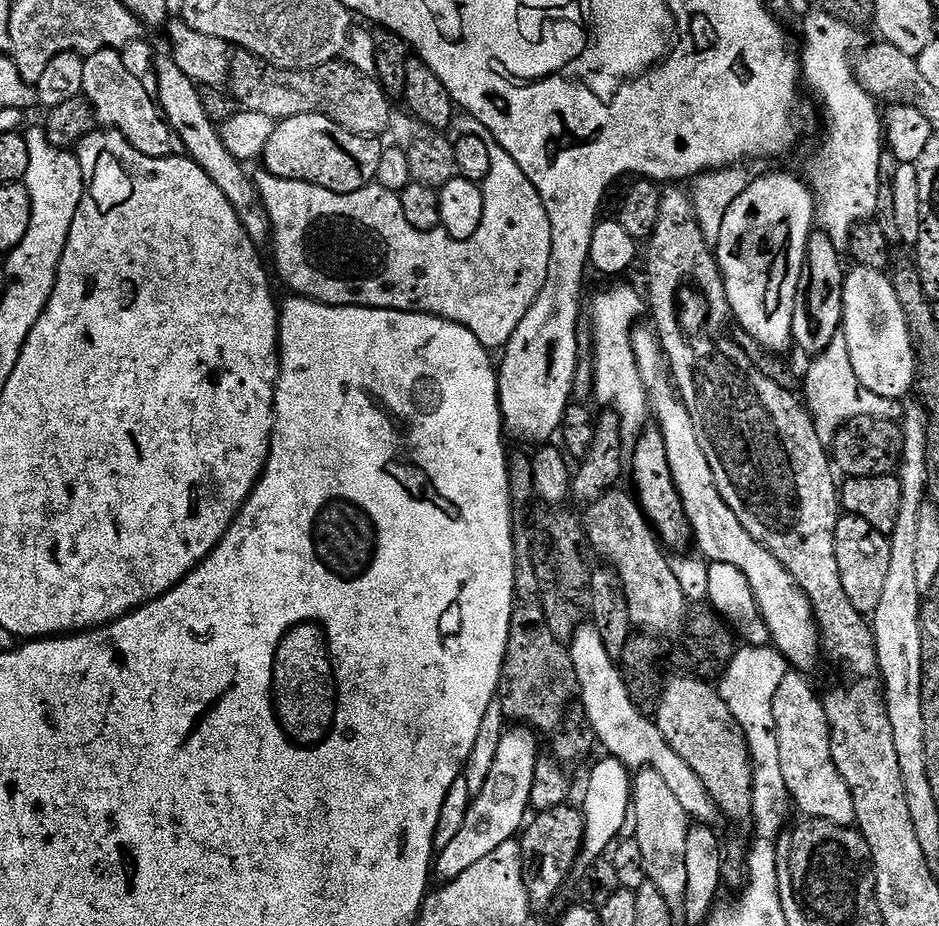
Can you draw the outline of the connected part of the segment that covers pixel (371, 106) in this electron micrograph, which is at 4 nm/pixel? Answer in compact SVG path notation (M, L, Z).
M236 50L230 56L227 87L230 89L232 99L243 111L266 114L266 118L277 122L286 118L294 118L298 114L322 114L322 118L330 118L330 122L342 126L350 134L369 138L383 137L383 132L392 124L393 101L384 92L383 86L375 75L362 69L356 69L345 63L343 59L331 60L305 72L287 72L284 68L275 68L265 60L258 59L254 54Z

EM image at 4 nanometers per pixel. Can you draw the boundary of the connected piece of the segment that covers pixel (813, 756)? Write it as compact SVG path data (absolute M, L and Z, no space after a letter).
M789 671L786 678L782 678L782 686L774 693L774 726L778 734L778 758L782 758L782 778L786 778L788 795L795 807L804 811L805 817L813 820L825 820L831 824L837 824L840 828L851 828L856 823L854 814L854 798L850 794L850 786L842 782L842 776L834 766L834 760L830 754L830 734L828 719L824 717L823 699L812 689L807 675L799 671Z

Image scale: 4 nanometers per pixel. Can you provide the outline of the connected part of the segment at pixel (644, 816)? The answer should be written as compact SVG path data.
M651 766L635 773L632 782L632 807L630 815L636 820L636 835L634 839L642 849L642 866L647 883L658 886L662 898L666 900L673 910L680 910L684 907L686 898L686 834L690 827L688 812L684 809L682 801L676 797L674 789L668 785L668 780L664 777L663 771Z

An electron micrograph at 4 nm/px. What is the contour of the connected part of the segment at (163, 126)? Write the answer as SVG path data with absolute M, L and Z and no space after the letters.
M103 48L84 60L82 95L91 104L97 125L120 132L134 150L150 158L173 155L174 133L168 127L149 85L127 73L117 49Z

